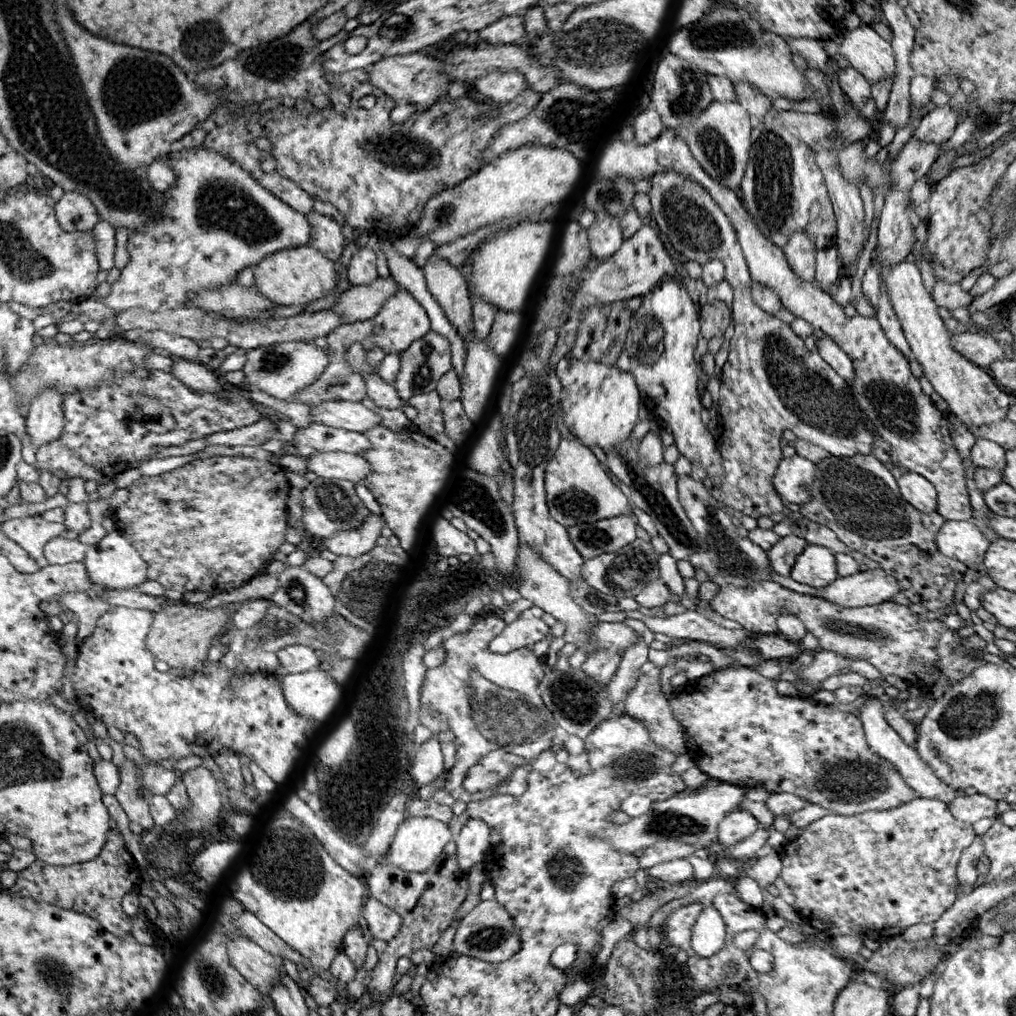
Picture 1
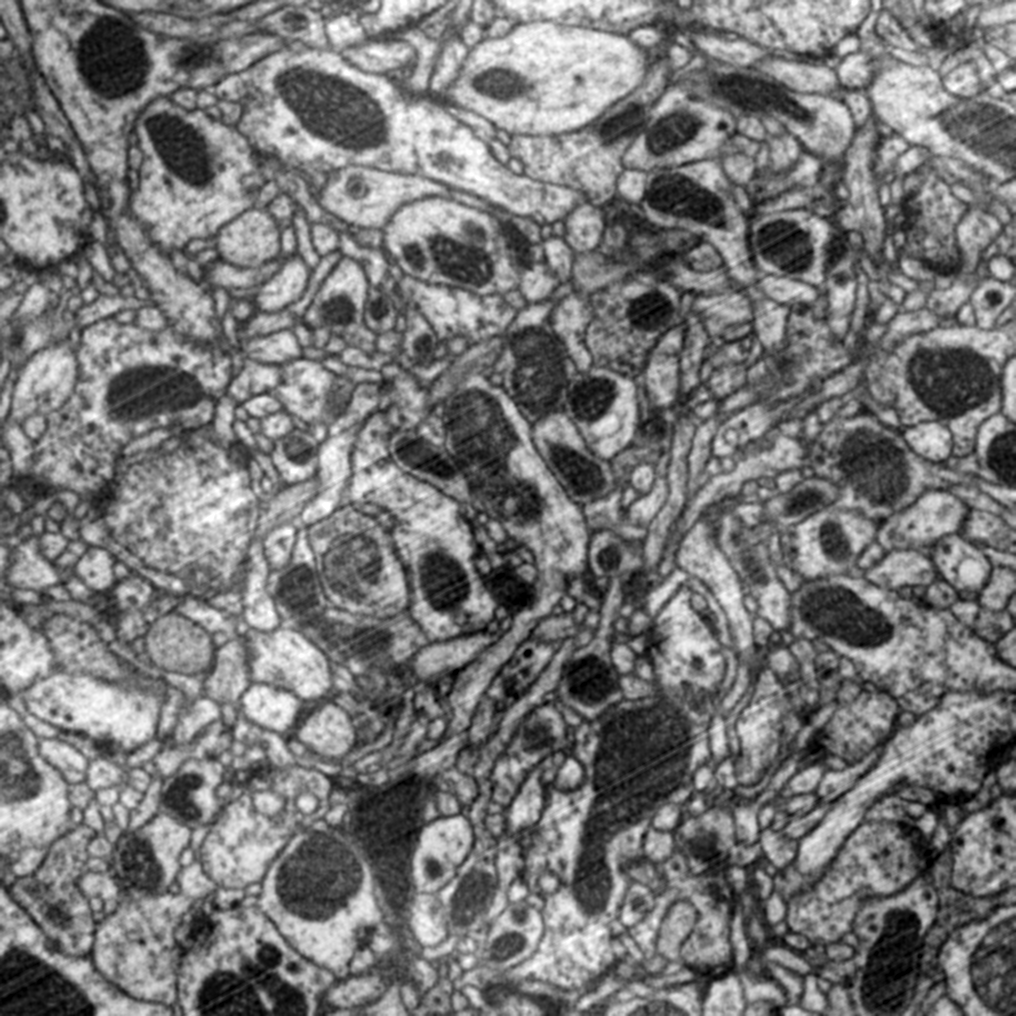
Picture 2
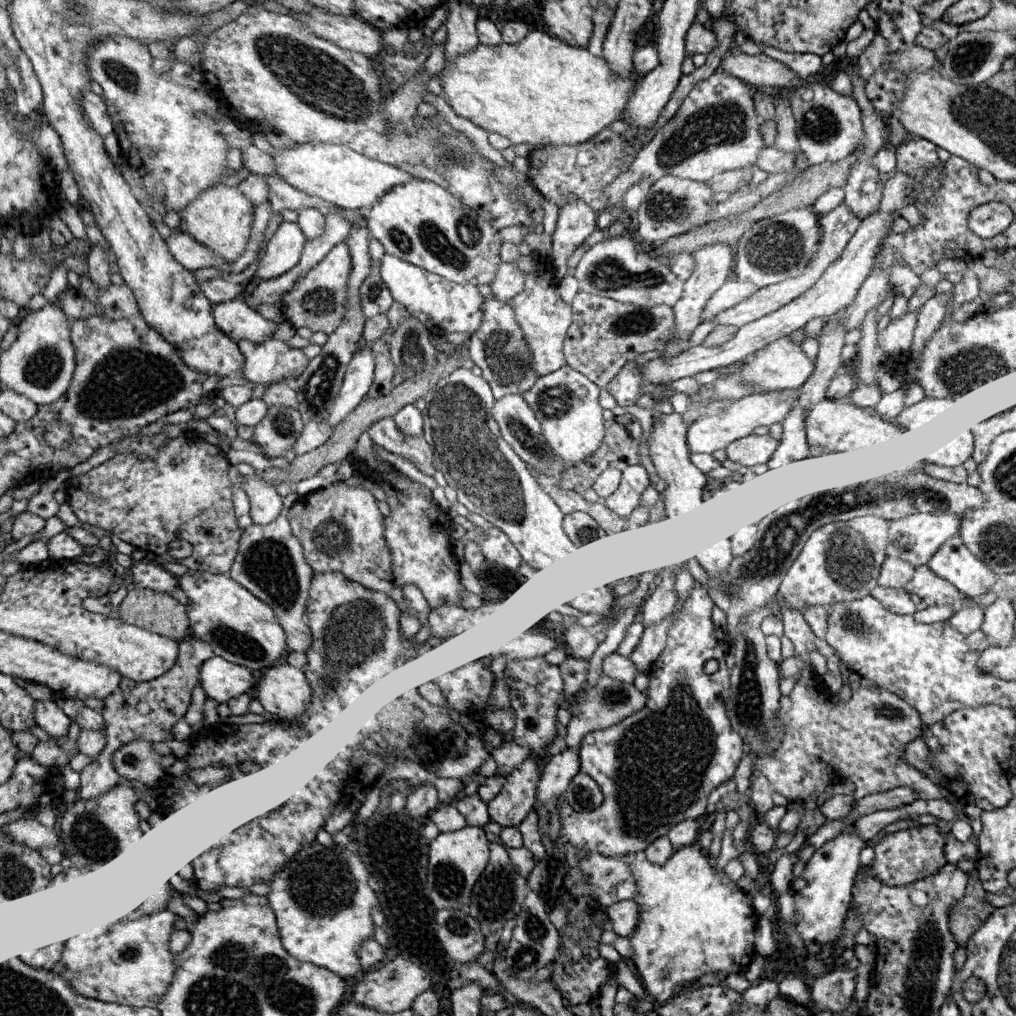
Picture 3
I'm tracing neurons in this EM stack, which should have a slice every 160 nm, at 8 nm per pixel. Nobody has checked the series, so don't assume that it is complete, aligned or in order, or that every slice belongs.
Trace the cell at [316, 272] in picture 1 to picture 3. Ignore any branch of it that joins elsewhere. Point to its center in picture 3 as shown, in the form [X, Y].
[221, 219]

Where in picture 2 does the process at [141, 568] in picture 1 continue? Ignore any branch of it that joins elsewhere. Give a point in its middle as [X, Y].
[94, 568]

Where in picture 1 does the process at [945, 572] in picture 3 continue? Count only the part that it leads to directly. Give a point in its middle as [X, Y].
[1006, 607]

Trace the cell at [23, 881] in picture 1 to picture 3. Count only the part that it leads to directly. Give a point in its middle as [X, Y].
[16, 879]

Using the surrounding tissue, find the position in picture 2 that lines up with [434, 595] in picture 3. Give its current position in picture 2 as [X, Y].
[454, 610]

